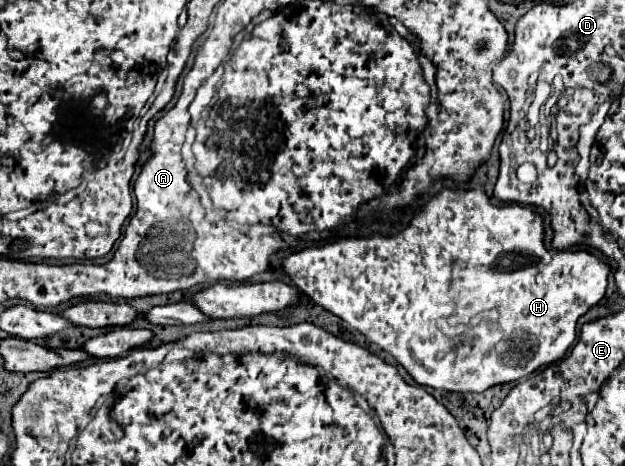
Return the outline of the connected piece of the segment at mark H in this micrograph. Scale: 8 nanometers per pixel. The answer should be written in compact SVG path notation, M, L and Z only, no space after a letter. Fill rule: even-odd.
M481 188L469 190L469 192L451 192L451 190L441 190L433 200L441 200L437 204L431 204L427 208L417 210L413 216L411 224L401 230L399 234L391 238L383 236L369 236L369 238L347 238L339 240L335 244L325 244L319 248L307 248L297 254L291 254L289 258L283 260L285 272L291 276L295 286L313 298L319 306L325 310L333 312L347 324L351 324L355 330L365 334L371 342L379 344L383 350L393 354L397 362L415 378L417 384L421 386L431 386L431 388L441 388L441 390L451 390L451 392L483 392L495 384L503 382L517 382L531 372L535 372L541 366L549 366L557 360L561 360L569 346L577 338L577 320L583 316L591 306L595 306L607 288L607 276L609 276L609 266L595 258L589 252L549 252L543 246L543 220L541 216L533 214L531 208L519 206L519 204L507 204L507 206L495 206L491 200L485 196ZM439 320L447 320L447 328L439 326Z

